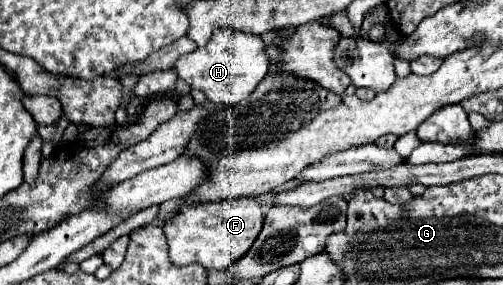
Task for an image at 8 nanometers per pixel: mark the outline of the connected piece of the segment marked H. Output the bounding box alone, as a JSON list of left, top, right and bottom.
[175,28,269,106]

